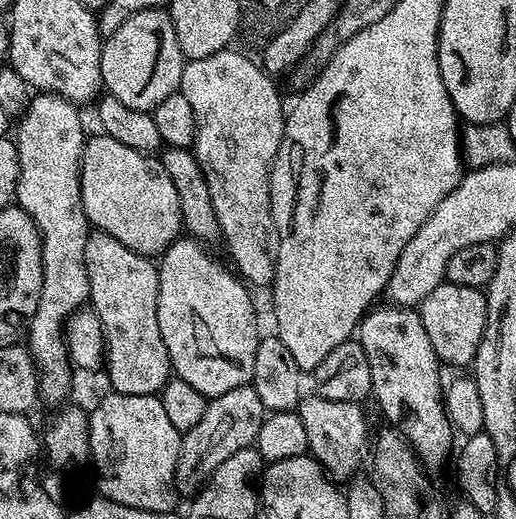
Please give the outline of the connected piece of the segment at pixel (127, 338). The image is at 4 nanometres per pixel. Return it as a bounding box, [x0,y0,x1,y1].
[84,229,172,395]

